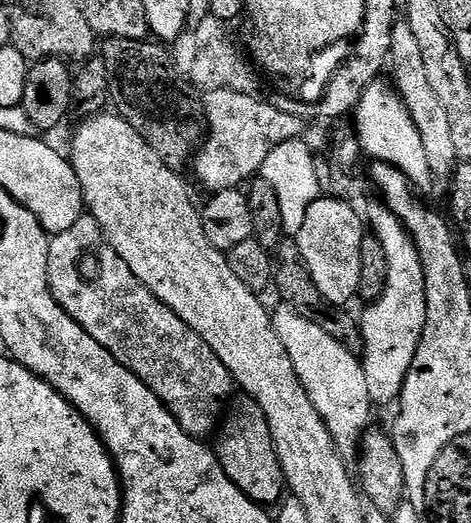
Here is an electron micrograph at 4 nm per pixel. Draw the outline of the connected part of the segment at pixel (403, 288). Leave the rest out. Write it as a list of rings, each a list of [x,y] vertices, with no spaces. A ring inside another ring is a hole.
[[[380,206],[373,212],[372,235],[383,242],[387,254],[387,284],[385,293],[372,301],[359,316],[359,336],[365,339],[365,377],[370,401],[374,405],[389,404],[398,399],[405,385],[407,374],[421,344],[421,335],[427,318],[425,301],[425,270],[421,256],[409,237],[409,231],[400,218],[388,206]]]

